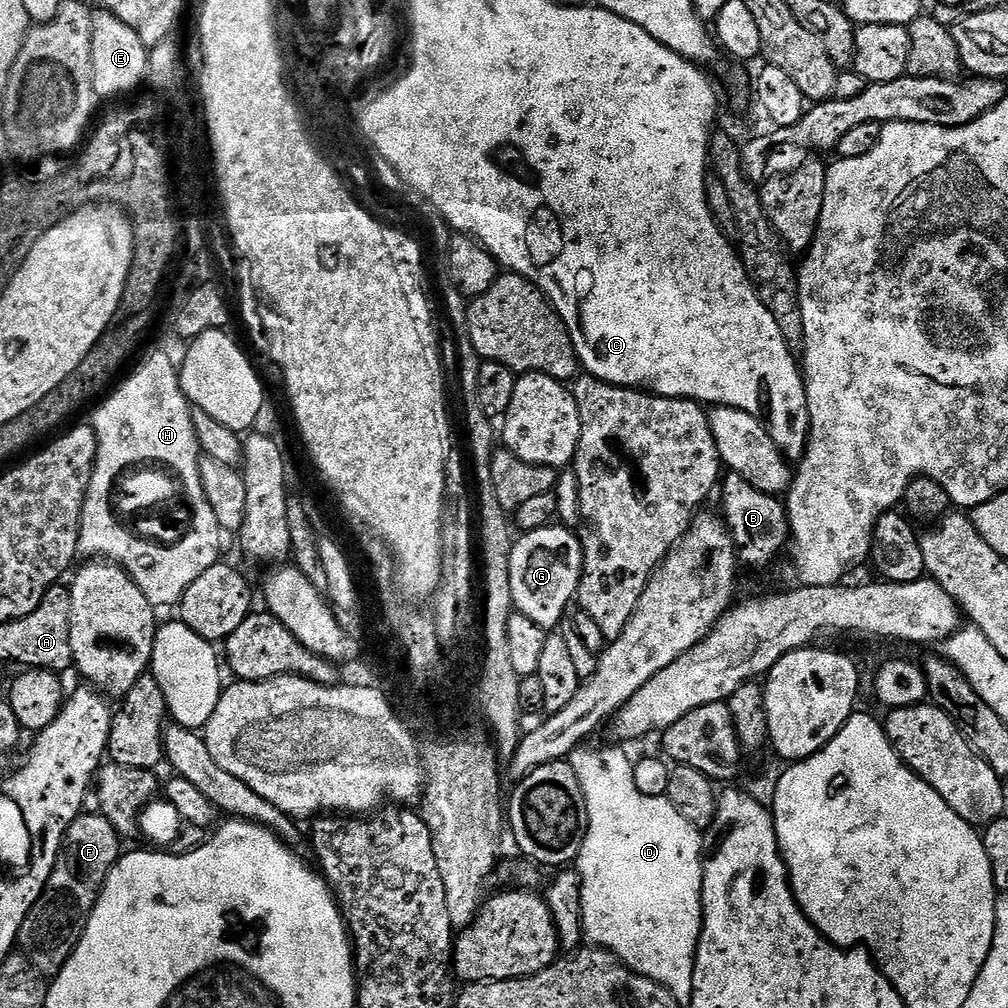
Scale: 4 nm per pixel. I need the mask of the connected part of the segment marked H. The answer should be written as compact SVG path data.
M156 352L109 398L90 420L96 432L96 461L80 519L80 550L84 558L99 558L126 569L154 606L179 605L190 582L221 559L222 529L210 502L203 500L200 481L202 453L194 434L193 405L180 389L177 361Z

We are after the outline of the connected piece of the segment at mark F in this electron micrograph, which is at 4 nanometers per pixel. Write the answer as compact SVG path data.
M101 814L88 815L77 816L68 827L50 874L50 882L46 882L43 894L30 914L26 914L26 922L22 922L19 951L45 978L55 978L66 966L82 938L84 927L88 925L88 915L94 910L112 867L122 855L122 837L111 822Z

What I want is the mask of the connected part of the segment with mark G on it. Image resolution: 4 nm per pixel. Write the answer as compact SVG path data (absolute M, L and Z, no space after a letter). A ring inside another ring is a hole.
M549 526L523 533L512 545L512 607L515 611L526 614L526 618L530 618L530 622L534 622L539 628L559 629L565 619L564 611L567 610L568 603L577 599L578 576L575 571L572 573L572 540L574 544L574 532L571 527Z

